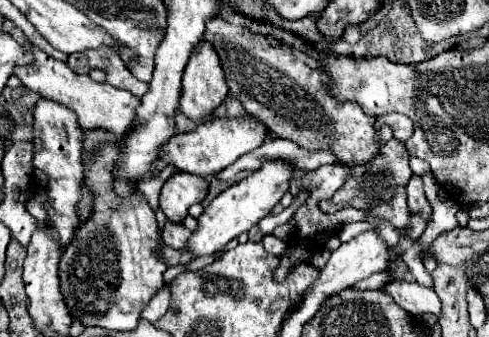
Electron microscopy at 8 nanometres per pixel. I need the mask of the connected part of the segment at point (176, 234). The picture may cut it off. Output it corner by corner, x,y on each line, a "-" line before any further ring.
165,221
165,227
163,227
163,243
171,249
181,249
185,247
185,239
189,239
191,231
183,225
183,223
171,223
171,221

